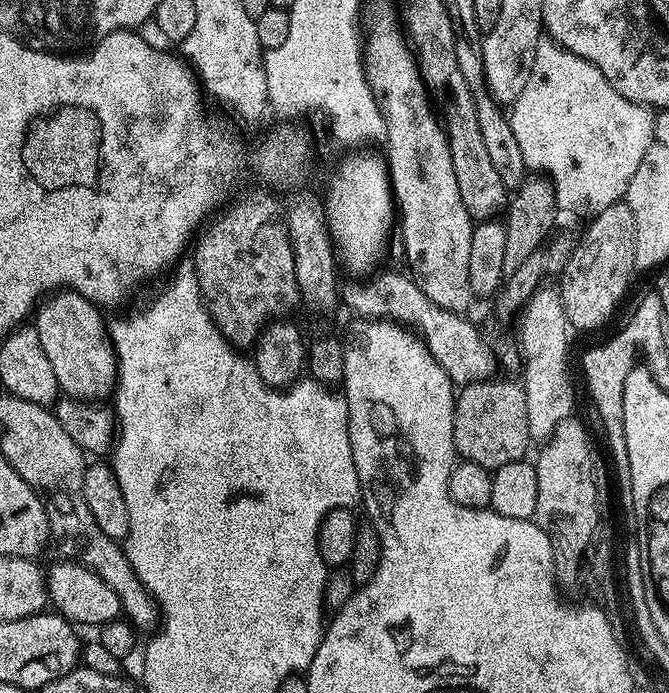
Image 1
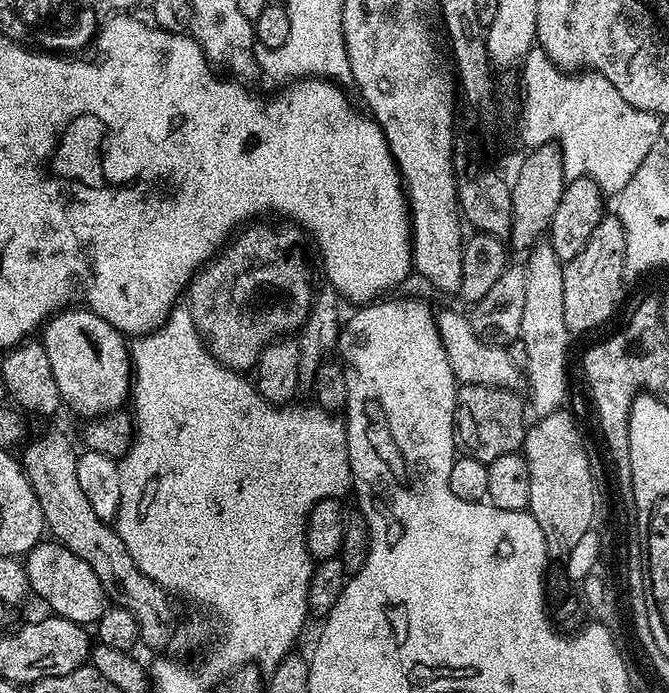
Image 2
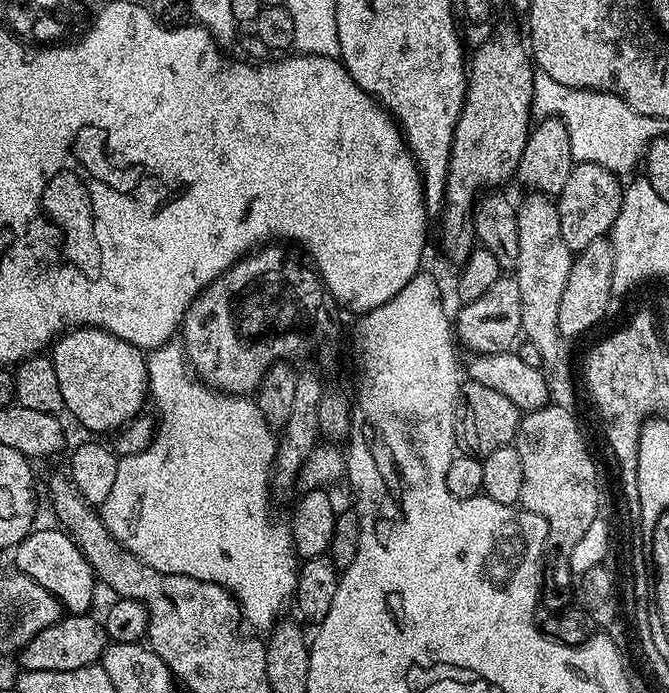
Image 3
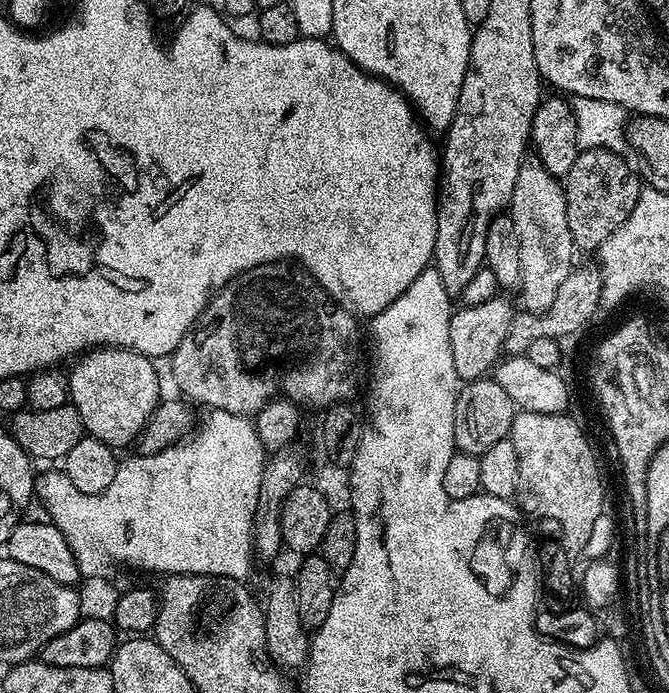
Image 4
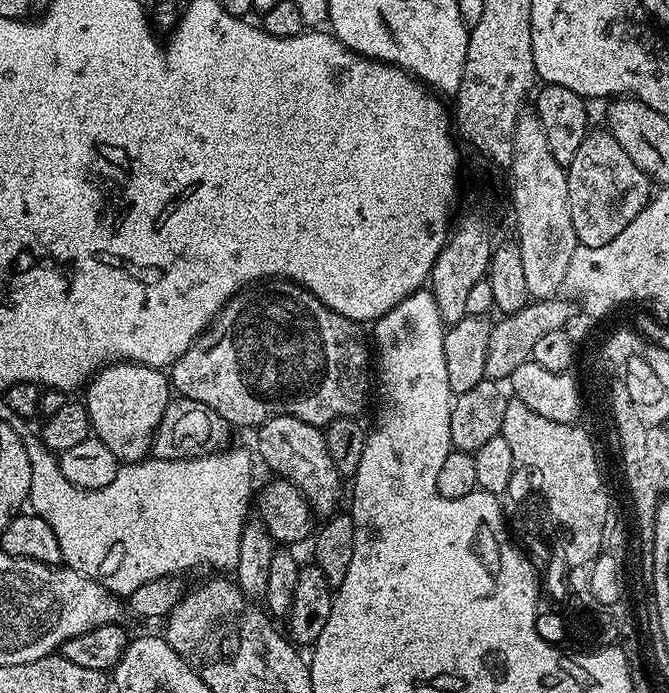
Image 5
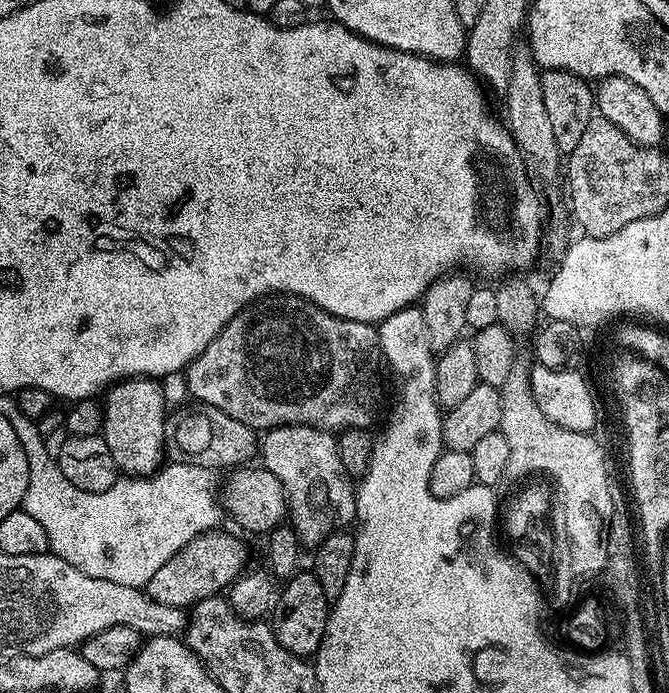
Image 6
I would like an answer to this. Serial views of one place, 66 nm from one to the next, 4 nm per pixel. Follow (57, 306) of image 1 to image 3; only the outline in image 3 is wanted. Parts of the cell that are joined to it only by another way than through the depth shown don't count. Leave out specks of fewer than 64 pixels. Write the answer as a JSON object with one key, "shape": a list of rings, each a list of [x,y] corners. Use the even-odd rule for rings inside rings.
{"shape":[[[74,328],[64,333],[51,345],[50,359],[54,374],[58,374],[58,386],[62,390],[64,412],[72,415],[88,432],[115,433],[123,424],[129,424],[141,415],[140,408],[149,399],[148,362],[143,348],[136,348],[130,342],[118,338],[101,328]]]}

